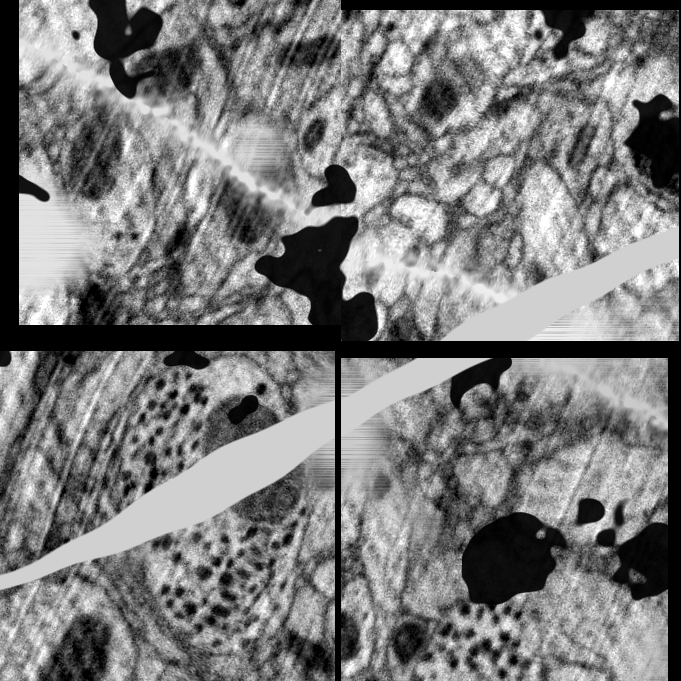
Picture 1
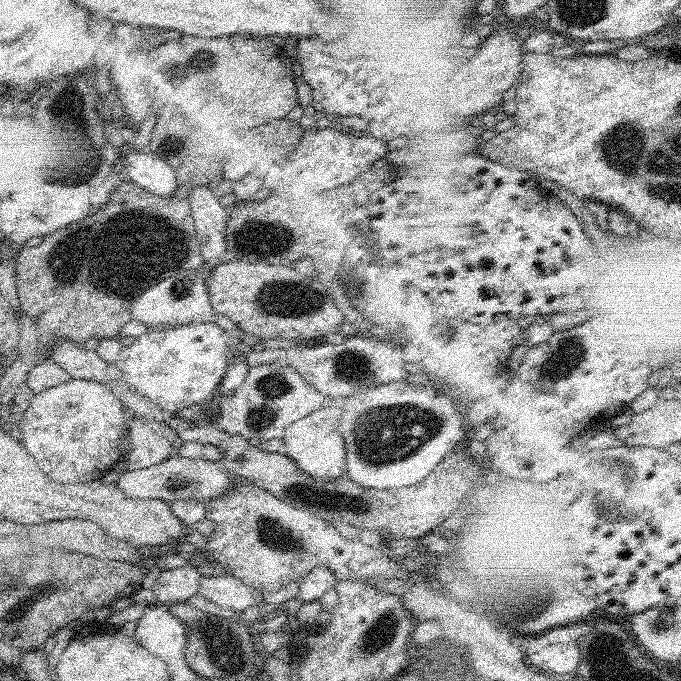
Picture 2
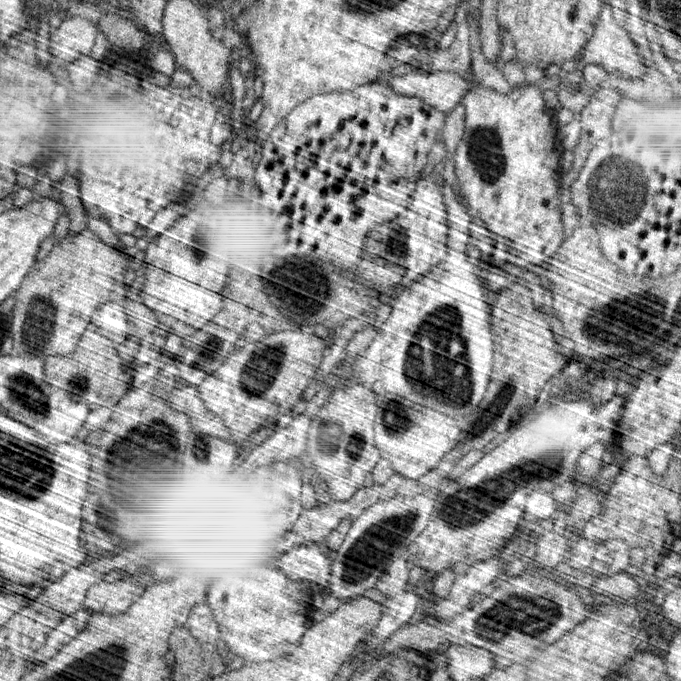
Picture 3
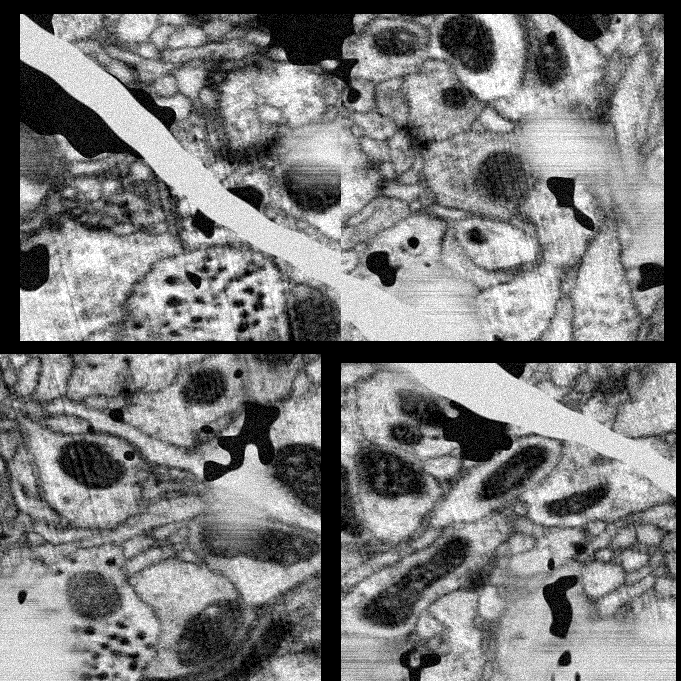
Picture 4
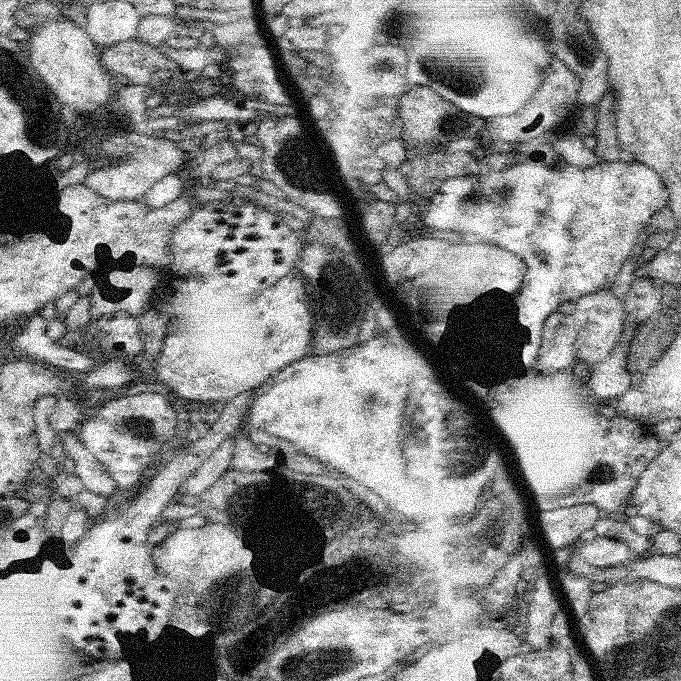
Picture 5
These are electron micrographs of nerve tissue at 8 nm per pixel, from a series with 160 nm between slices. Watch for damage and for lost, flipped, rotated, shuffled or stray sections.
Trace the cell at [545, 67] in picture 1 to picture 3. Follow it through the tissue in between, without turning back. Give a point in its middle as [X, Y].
[261, 615]

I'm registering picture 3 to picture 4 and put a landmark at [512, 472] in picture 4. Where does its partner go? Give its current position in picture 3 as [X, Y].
[378, 548]

